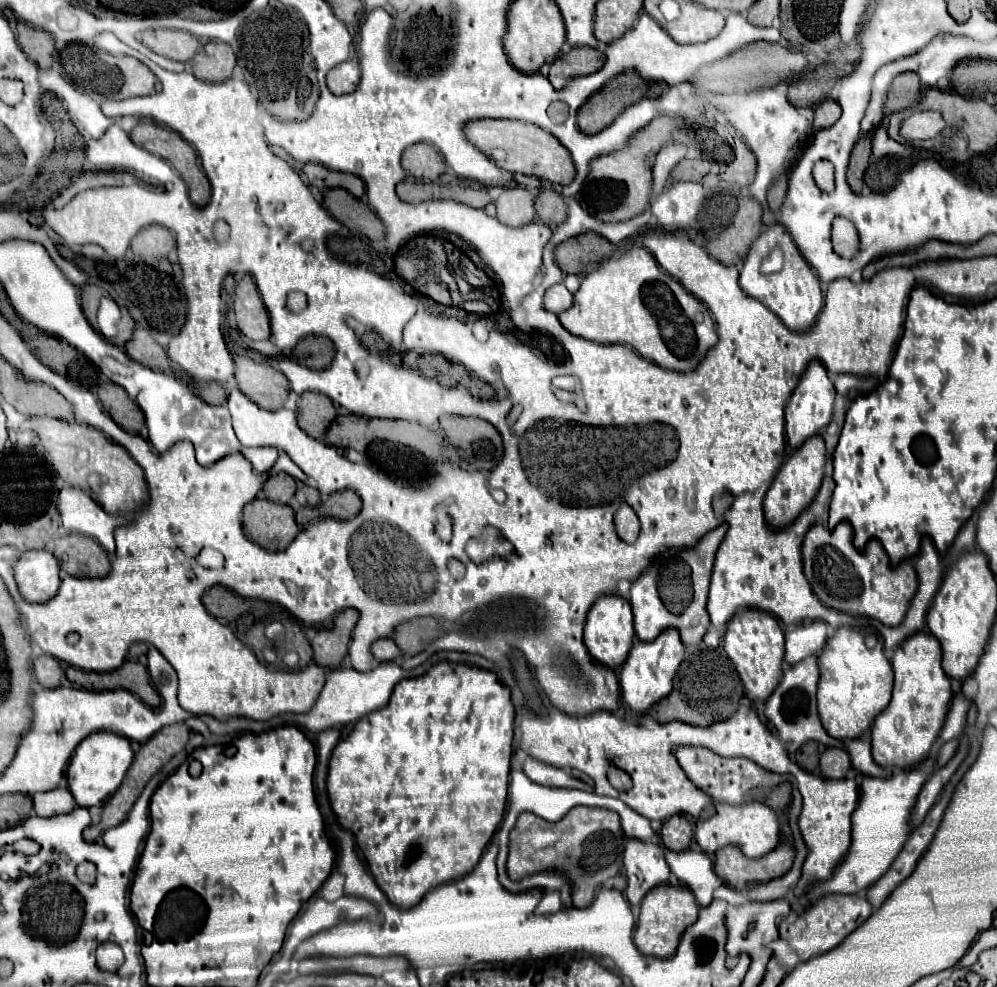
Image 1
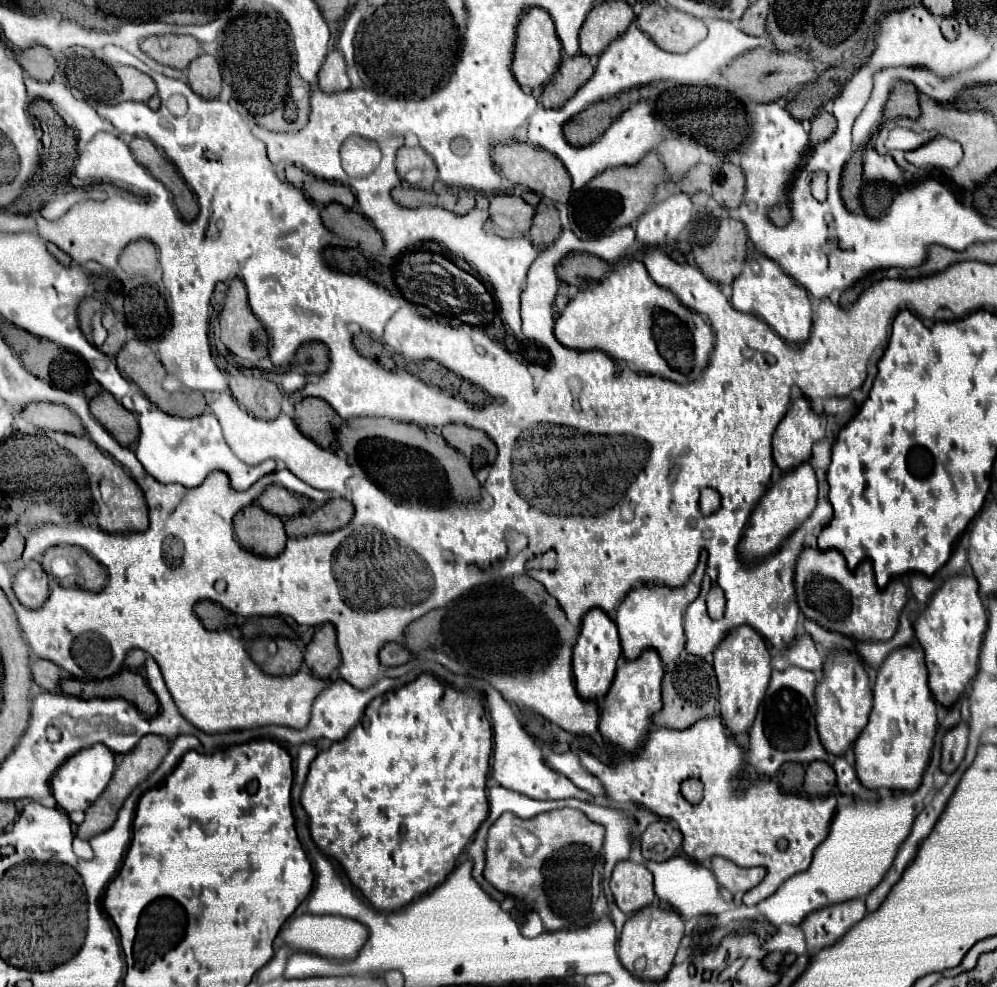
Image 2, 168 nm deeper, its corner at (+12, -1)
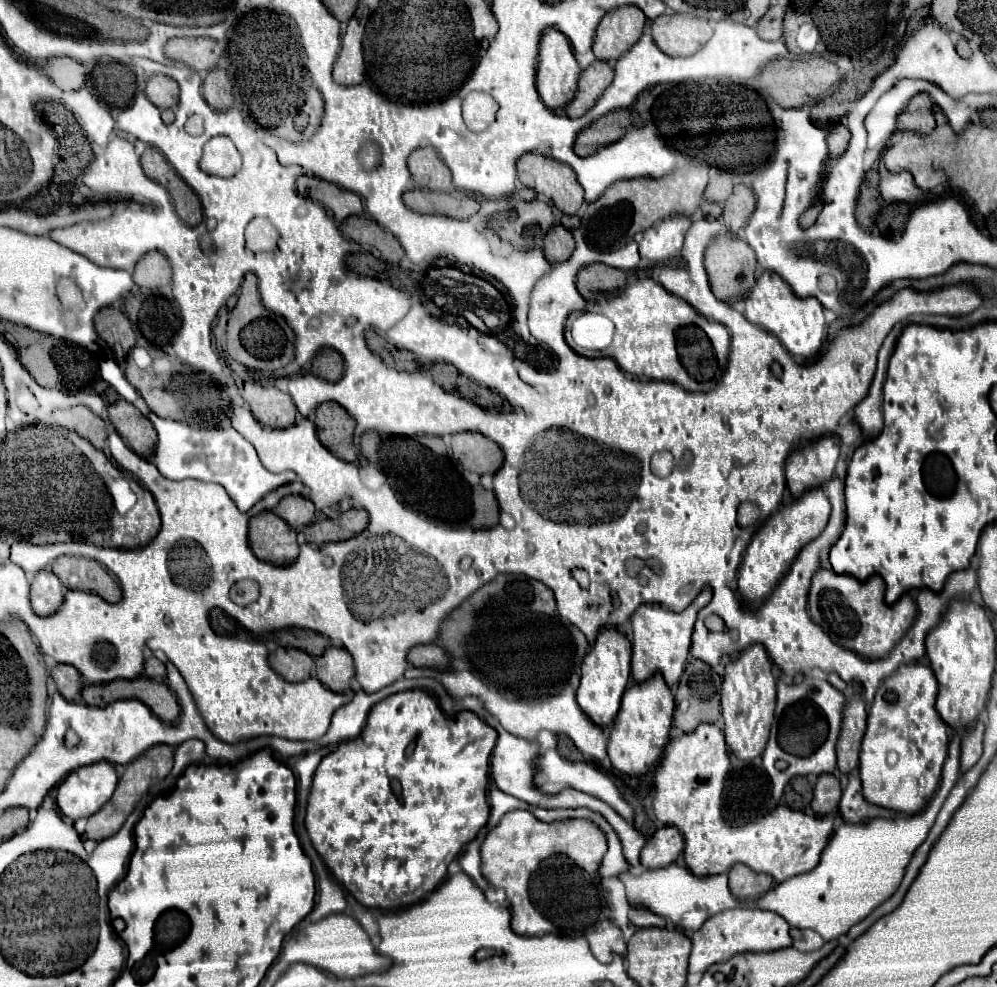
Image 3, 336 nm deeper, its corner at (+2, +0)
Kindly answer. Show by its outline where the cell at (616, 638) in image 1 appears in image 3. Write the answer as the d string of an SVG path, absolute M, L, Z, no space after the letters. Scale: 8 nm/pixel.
M601 628L591 652L583 658L581 664L581 684L577 688L577 702L597 726L607 726L613 722L621 696L627 688L629 674L631 674L631 642L625 634L615 628Z

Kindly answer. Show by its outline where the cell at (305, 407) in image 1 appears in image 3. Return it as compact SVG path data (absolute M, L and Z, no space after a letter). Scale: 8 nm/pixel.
M325 402L313 410L313 422L317 426L319 440L341 460L357 462L353 446L355 422L347 410L337 402Z

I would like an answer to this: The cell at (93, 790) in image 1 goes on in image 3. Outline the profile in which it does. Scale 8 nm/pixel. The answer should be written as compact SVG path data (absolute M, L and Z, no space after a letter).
M95 762L73 770L57 788L57 806L71 820L95 814L117 786L117 772L111 762Z

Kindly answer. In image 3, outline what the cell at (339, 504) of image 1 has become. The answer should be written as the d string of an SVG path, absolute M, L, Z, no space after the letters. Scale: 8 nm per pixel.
M351 508L337 518L327 518L305 528L305 540L309 544L323 544L323 542L337 542L347 540L361 530L365 530L369 518L363 508Z

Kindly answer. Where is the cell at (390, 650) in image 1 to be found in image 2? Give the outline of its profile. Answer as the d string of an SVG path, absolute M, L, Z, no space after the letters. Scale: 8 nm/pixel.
M387 643L381 649L379 657L381 657L381 663L385 667L397 667L397 665L407 663L411 659L411 653L407 651L407 647L403 643Z

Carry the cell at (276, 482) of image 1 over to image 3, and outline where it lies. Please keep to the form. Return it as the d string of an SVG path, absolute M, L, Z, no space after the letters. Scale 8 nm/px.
M289 494L289 496L285 496L279 504L277 504L277 508L275 508L275 512L281 516L281 518L285 518L285 522L289 522L289 526L291 528L303 528L303 526L307 526L309 522L311 522L311 518L313 518L313 512L315 512L315 506L313 506L313 502L311 500L305 500L303 496L293 496L293 494Z

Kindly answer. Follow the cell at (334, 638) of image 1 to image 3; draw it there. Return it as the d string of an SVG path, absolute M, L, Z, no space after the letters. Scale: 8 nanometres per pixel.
M329 646L319 658L315 658L317 678L329 690L345 692L349 688L349 680L353 678L353 658L345 648Z

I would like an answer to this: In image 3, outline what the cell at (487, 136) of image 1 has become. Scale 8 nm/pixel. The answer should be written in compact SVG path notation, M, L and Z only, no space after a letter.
M527 152L517 160L519 180L543 194L563 214L575 214L583 204L583 190L573 170L549 156Z

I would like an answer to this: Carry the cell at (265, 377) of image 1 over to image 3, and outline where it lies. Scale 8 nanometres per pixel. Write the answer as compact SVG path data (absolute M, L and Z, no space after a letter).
M253 380L243 382L241 396L251 406L253 416L265 426L287 428L295 422L297 408L293 398L273 384L261 384Z

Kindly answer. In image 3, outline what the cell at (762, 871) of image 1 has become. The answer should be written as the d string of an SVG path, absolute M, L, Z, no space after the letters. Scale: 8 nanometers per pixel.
M735 864L729 870L729 888L737 898L757 898L773 888L773 876L757 874L745 864Z

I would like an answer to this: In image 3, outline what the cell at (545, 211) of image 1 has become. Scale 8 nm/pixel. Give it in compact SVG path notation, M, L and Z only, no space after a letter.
M555 224L543 238L543 252L545 252L545 258L555 264L555 262L563 262L571 256L575 248L575 242L573 242L573 234L569 228L565 228L563 224Z

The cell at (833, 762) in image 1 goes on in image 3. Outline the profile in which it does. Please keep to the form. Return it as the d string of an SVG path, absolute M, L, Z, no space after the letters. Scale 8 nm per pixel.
M819 774L815 782L815 796L813 796L813 810L817 816L835 814L841 798L841 784L833 774Z

